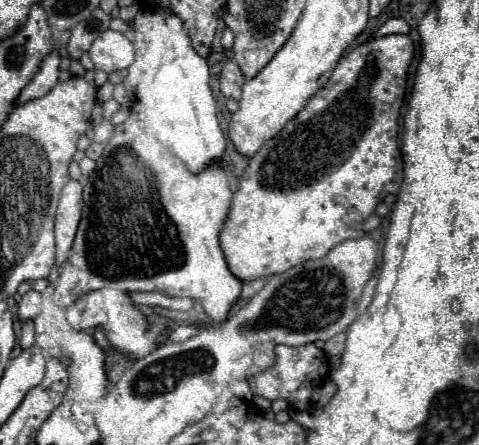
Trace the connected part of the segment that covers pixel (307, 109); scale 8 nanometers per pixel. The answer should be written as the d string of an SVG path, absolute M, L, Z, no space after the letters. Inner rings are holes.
M390 34L356 46L338 62L328 83L306 102L302 112L252 156L220 234L220 246L234 276L248 282L290 270L306 260L324 258L336 244L360 238L362 232L352 230L352 224L364 222L386 194L400 190L404 168L398 150L398 116L412 56L414 42L404 34ZM370 60L378 70L378 78L374 76L376 70L366 66Z

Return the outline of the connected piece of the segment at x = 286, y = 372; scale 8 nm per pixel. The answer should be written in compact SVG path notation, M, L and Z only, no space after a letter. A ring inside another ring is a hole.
M278 344L276 346L276 364L248 380L252 392L258 396L264 396L268 400L284 398L296 412L304 412L310 406L310 398L312 398L312 390L314 390L316 382L322 380L320 354L322 354L322 364L328 362L328 356L322 350L318 350L314 344L304 344L304 346L296 346L296 348Z

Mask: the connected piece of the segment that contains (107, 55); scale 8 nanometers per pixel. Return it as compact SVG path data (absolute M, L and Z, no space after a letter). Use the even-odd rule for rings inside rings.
M106 30L92 42L90 58L96 70L124 70L134 62L134 44L122 32Z

